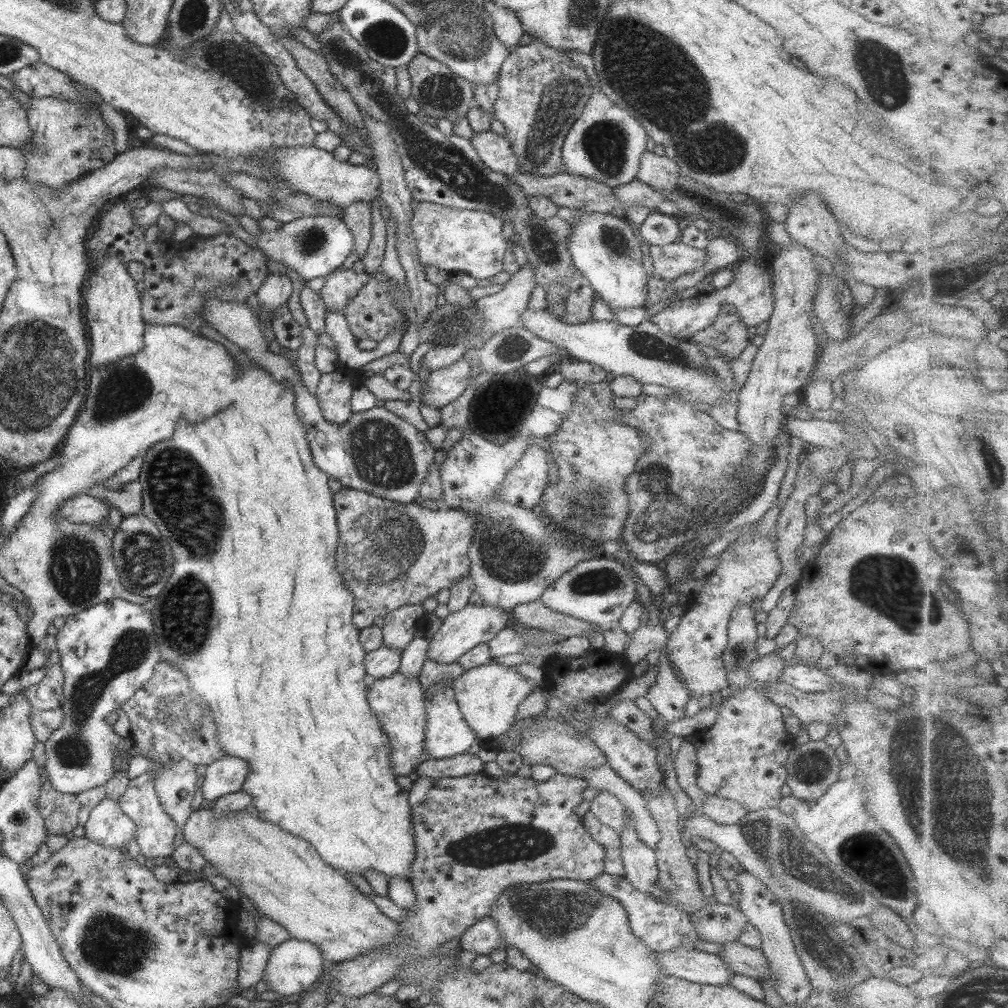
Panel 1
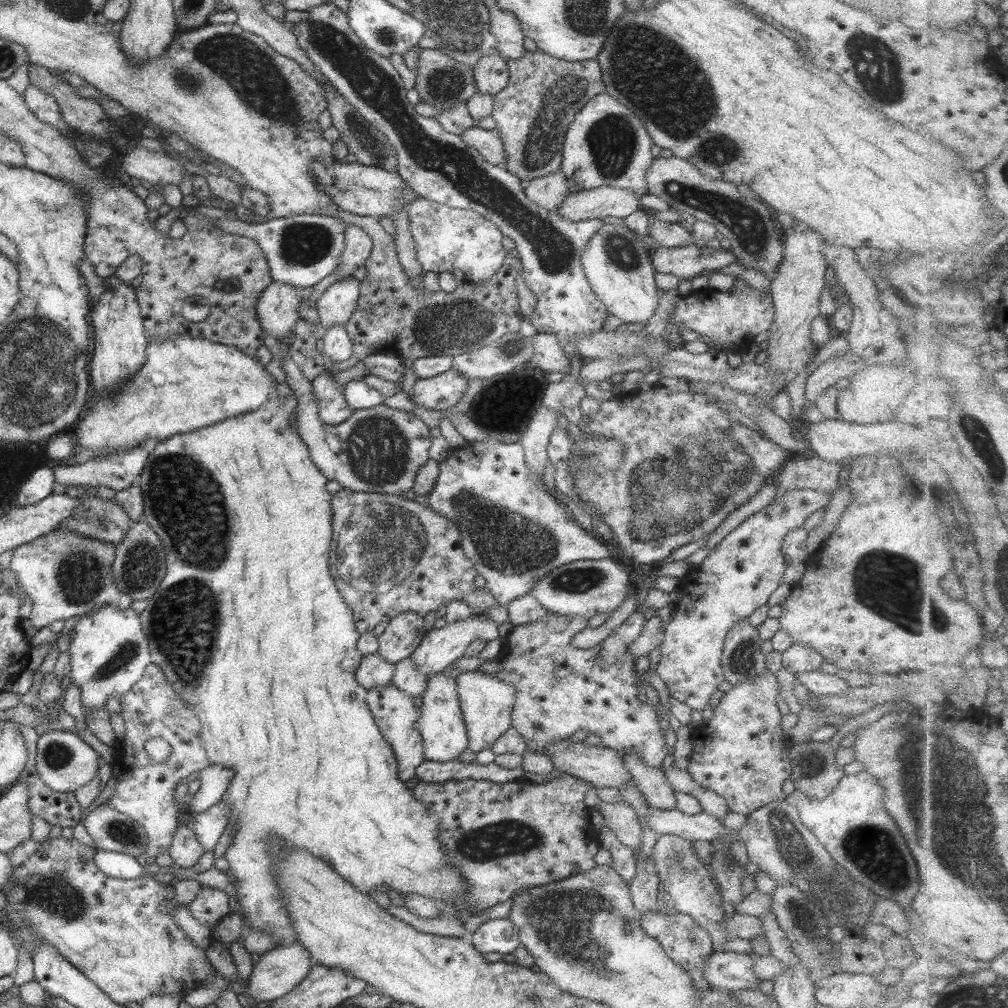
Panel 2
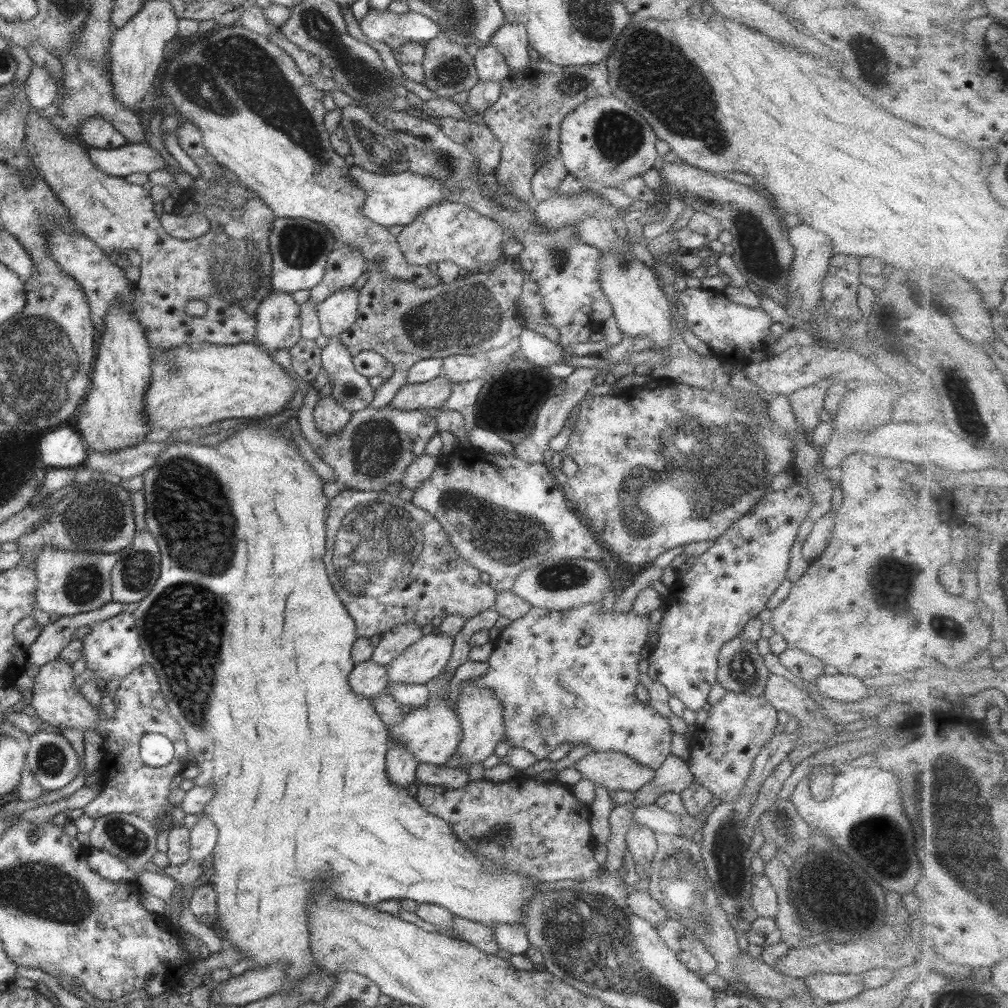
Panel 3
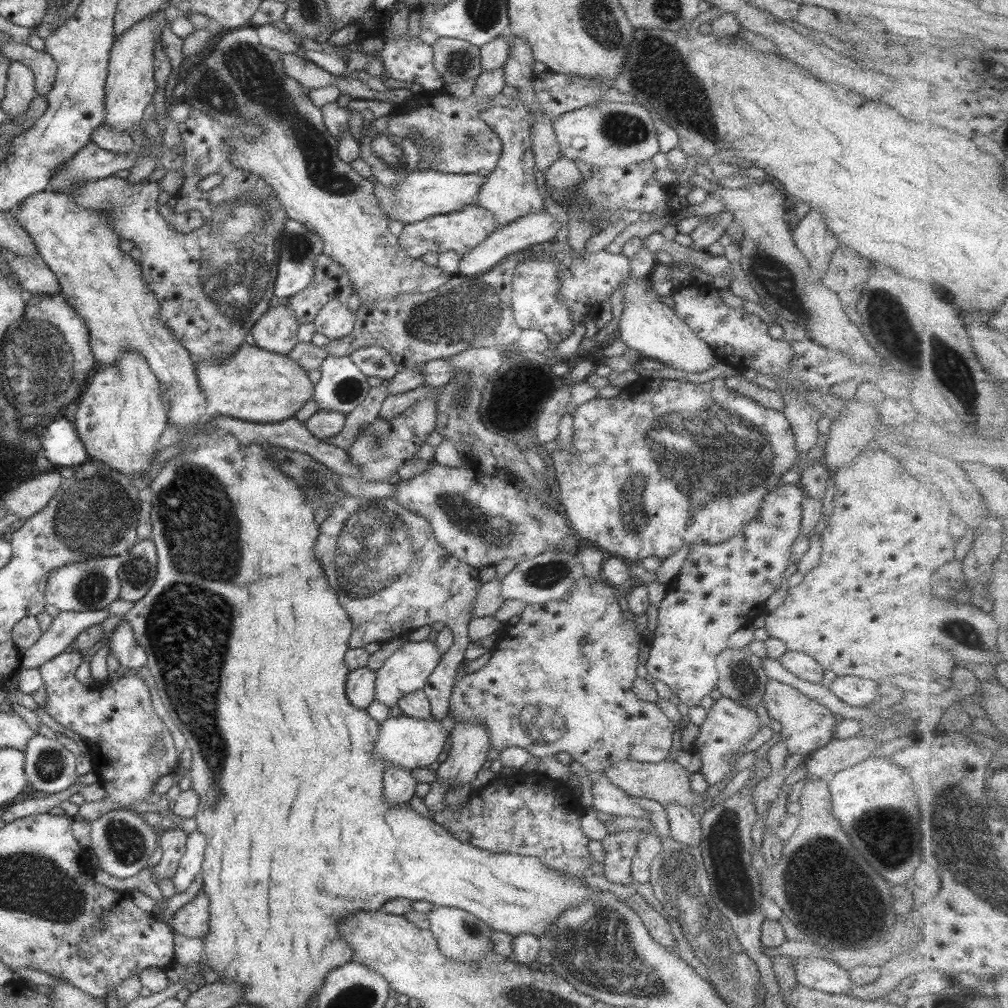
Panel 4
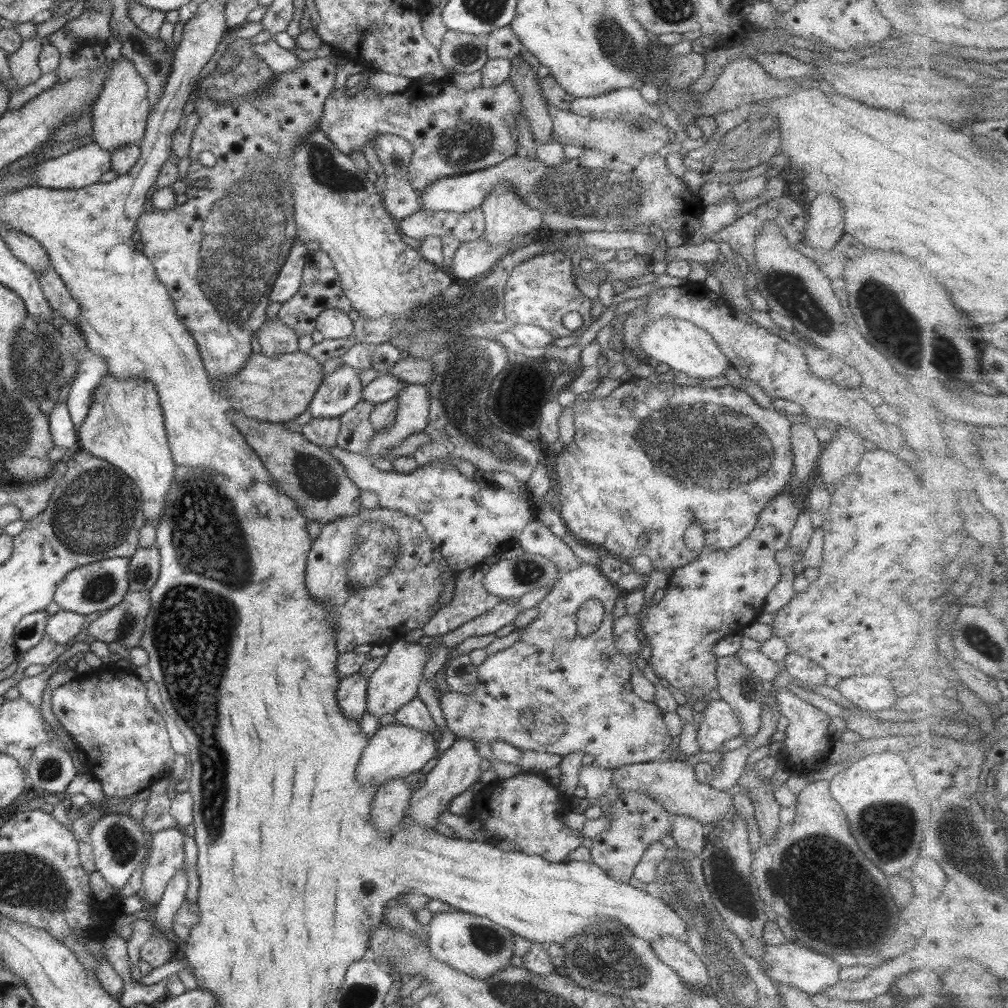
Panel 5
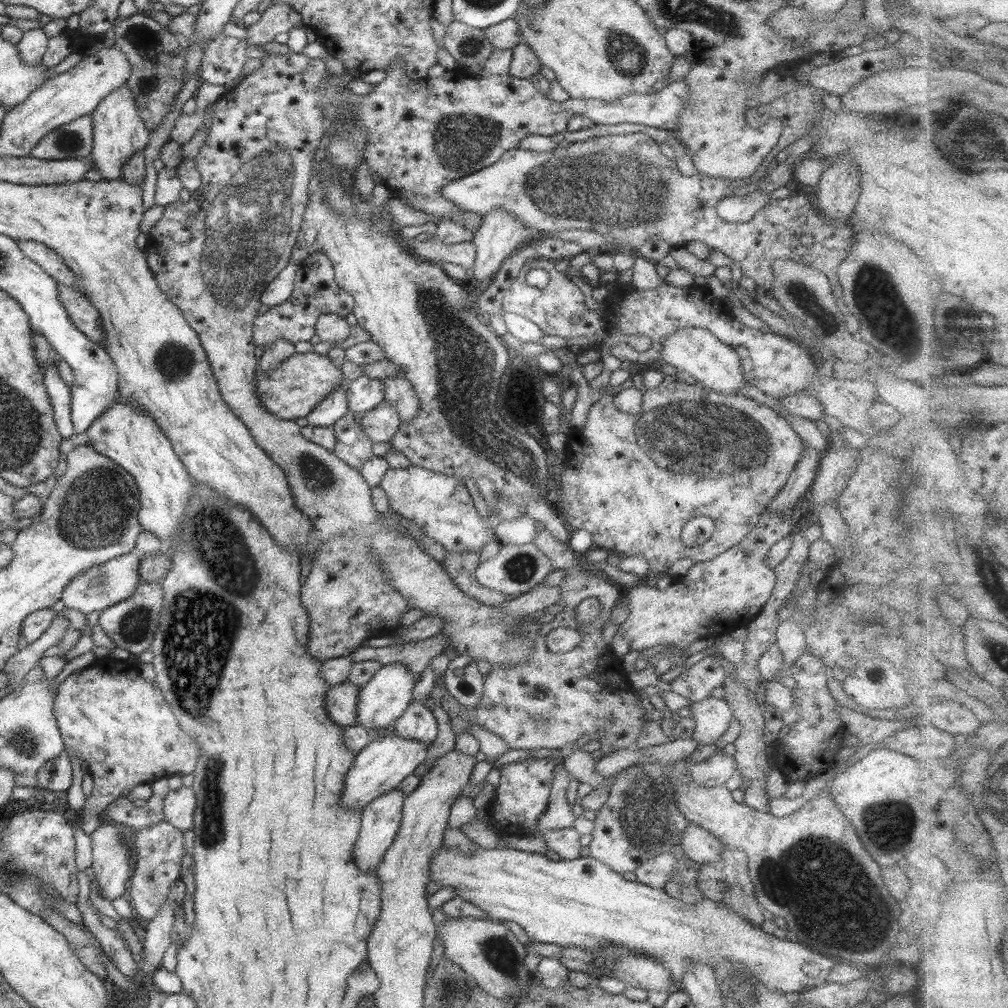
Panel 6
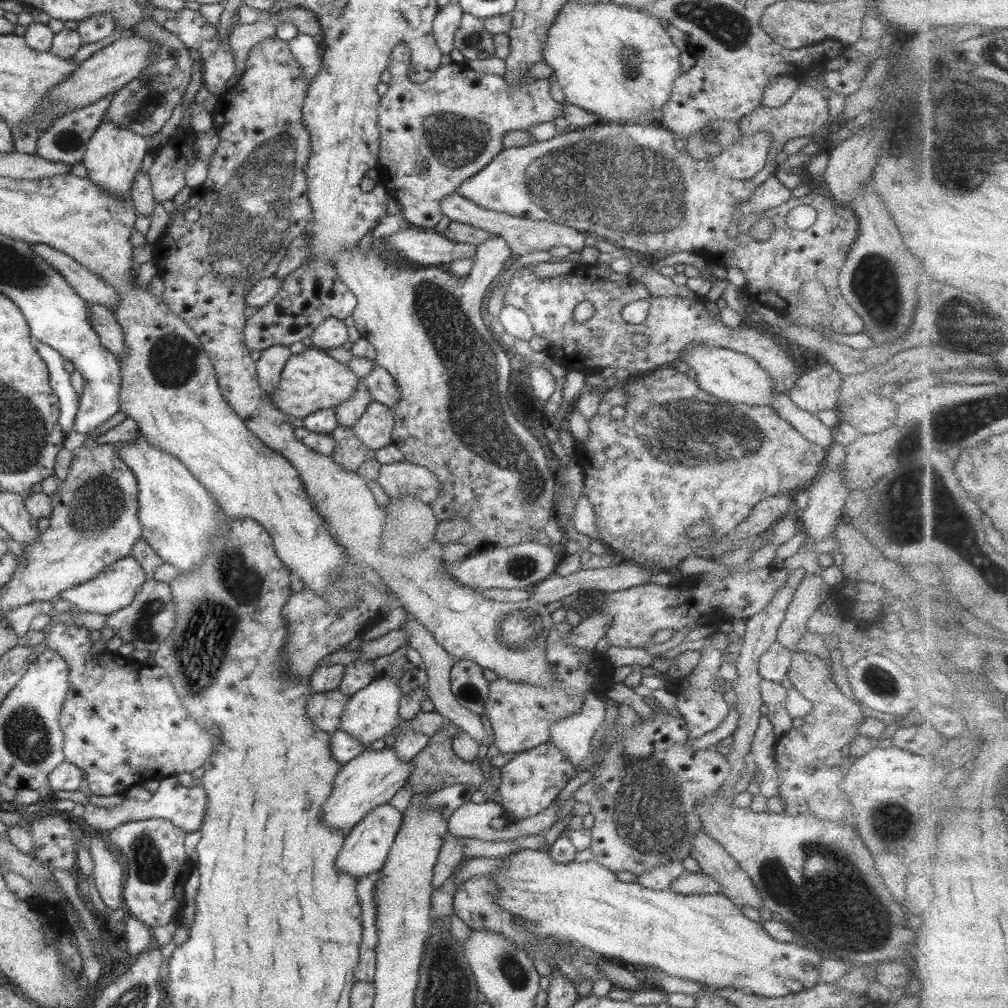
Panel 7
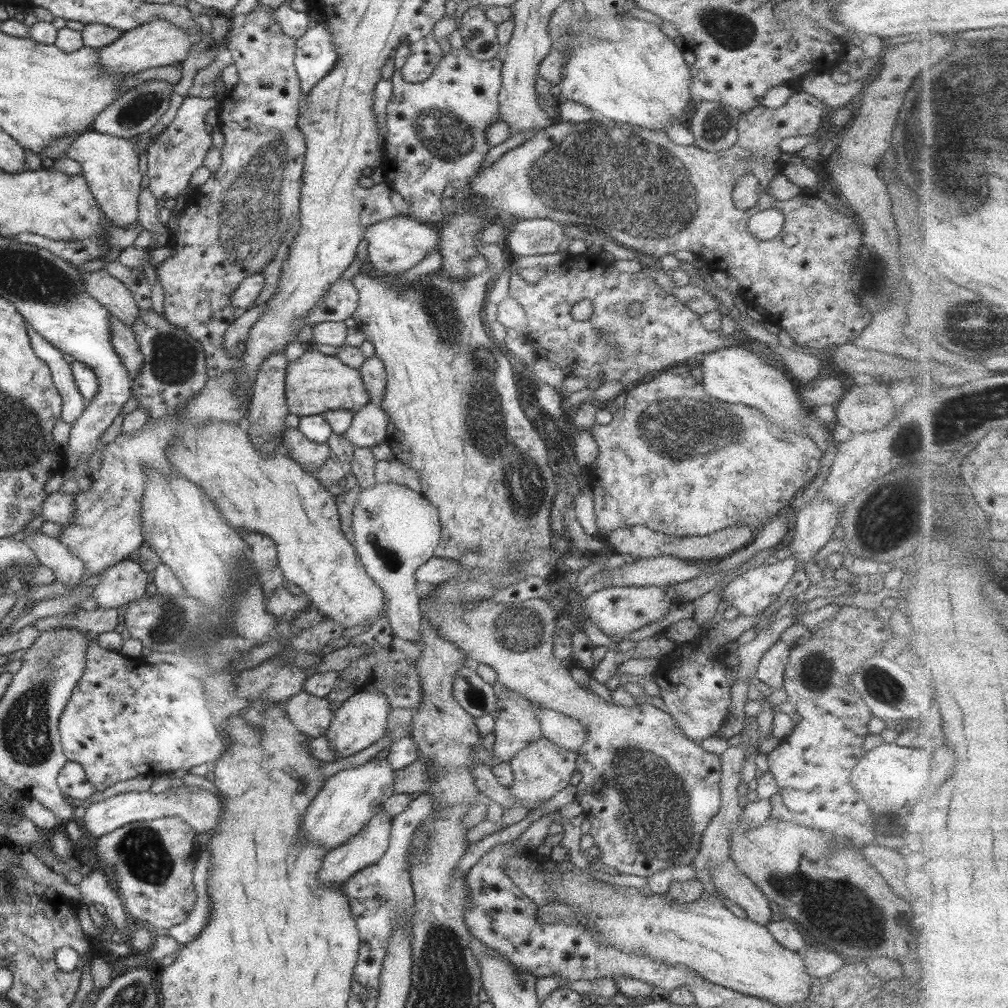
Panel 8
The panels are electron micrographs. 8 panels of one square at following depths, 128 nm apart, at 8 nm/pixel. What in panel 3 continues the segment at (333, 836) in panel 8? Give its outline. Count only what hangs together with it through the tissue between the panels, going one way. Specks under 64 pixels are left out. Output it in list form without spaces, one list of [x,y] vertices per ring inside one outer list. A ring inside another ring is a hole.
[[[429,693],[427,701],[410,713],[404,720],[389,728],[390,741],[404,745],[419,763],[440,766],[456,757],[458,745],[463,737],[462,725],[457,711],[454,711],[450,697]]]

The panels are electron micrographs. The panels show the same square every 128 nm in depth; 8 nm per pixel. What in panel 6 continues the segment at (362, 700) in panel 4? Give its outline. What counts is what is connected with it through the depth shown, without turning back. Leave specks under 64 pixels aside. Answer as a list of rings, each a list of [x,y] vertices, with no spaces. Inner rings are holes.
[[[346,681],[329,687],[325,709],[329,717],[343,729],[357,722],[357,704],[360,687]]]

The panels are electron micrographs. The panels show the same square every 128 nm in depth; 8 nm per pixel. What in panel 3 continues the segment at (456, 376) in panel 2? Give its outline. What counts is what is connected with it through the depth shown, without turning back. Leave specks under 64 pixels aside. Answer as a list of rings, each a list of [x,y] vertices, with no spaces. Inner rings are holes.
[[[444,376],[428,382],[402,386],[390,406],[396,410],[442,409],[452,395],[454,383]]]

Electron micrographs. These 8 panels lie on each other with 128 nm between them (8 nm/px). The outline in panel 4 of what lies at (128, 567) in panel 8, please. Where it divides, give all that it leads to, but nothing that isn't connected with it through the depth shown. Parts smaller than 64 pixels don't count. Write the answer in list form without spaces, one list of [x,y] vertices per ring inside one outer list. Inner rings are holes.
[[[119,555],[66,563],[53,570],[46,581],[46,604],[55,606],[62,612],[90,612],[104,610],[119,598],[120,581],[118,569],[122,564]]]

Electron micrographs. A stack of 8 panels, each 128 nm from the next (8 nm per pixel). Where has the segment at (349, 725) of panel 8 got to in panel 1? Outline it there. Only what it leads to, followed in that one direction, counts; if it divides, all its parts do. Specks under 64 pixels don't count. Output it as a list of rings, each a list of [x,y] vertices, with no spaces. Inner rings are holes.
[[[468,603],[462,607],[462,610],[450,613],[443,620],[439,631],[429,643],[426,659],[442,664],[456,663],[463,654],[466,654],[466,651],[472,650],[479,644],[490,642],[503,628],[507,627],[510,618],[511,616],[507,615],[504,609],[486,603],[482,605]]]

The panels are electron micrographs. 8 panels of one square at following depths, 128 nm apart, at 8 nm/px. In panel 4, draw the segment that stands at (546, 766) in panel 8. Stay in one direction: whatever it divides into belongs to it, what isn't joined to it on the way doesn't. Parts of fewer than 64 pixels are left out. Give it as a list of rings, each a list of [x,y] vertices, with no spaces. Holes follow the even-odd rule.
[[[508,772],[498,775],[480,788],[474,788],[463,805],[453,807],[444,802],[444,809],[435,814],[432,811],[430,813],[433,821],[436,820],[440,826],[445,826],[462,842],[492,852],[538,857],[542,864],[557,870],[558,873],[564,873],[566,877],[585,877],[592,873],[590,868],[594,858],[588,851],[590,839],[583,833],[581,825],[587,809],[580,806],[578,799],[568,788],[560,786],[560,782],[554,782],[554,780],[537,782],[532,774]]]

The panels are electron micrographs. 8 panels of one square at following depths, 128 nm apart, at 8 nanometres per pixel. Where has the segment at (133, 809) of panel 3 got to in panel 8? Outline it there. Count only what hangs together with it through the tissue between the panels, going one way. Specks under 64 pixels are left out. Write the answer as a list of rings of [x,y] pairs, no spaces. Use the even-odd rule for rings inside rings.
[[[90,634],[82,677],[59,718],[63,753],[69,761],[82,765],[95,790],[104,792],[116,782],[124,782],[142,774],[155,778],[172,771],[186,773],[199,764],[213,765],[227,744],[205,705],[202,683],[184,675],[172,664],[136,664],[130,657],[126,660],[126,656],[116,656],[116,652],[108,652],[108,649],[104,649],[102,654],[102,649],[97,637]]]

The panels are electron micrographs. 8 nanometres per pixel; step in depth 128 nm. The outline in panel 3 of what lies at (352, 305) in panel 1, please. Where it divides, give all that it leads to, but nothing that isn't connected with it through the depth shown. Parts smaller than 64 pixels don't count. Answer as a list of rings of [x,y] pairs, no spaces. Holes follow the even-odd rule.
[[[506,260],[500,266],[458,276],[451,284],[442,282],[434,287],[419,287],[415,282],[395,279],[379,271],[378,267],[370,267],[369,278],[359,290],[359,309],[352,326],[338,336],[352,356],[365,350],[381,354],[395,366],[395,373],[378,390],[370,403],[372,409],[388,406],[396,397],[402,386],[406,385],[407,376],[412,365],[425,358],[448,358],[455,354],[479,355],[491,349],[506,349],[508,342],[520,336],[526,328],[525,316],[520,308],[523,281],[525,276],[518,262]]]

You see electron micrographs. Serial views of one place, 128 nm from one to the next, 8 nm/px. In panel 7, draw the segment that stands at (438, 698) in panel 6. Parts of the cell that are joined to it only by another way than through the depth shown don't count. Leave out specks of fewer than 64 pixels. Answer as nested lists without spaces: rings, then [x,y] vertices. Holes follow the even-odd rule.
[[[444,728],[439,729],[429,738],[428,744],[416,754],[413,760],[413,771],[409,776],[407,783],[413,786],[415,793],[424,793],[426,791],[436,791],[454,784],[473,784],[478,790],[486,778],[479,766],[479,761],[466,762],[455,754],[452,748],[451,734]]]

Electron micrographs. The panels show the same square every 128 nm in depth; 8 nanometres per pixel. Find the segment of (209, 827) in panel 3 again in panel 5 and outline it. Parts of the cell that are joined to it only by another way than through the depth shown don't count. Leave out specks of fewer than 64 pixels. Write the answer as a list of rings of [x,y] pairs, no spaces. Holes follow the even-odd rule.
[[[183,866],[179,873],[174,874],[174,877],[170,879],[164,895],[153,910],[154,929],[164,933],[164,936],[171,937],[174,914],[185,904],[187,890],[188,874]]]

